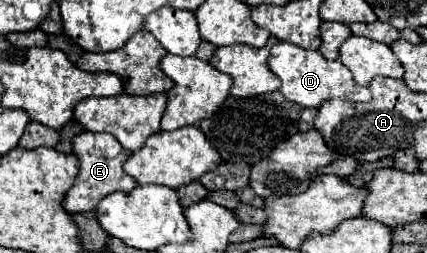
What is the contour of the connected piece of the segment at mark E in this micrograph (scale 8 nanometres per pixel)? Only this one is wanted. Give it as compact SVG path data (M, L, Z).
M82 132L72 138L72 152L78 158L78 176L74 180L74 186L66 192L66 198L62 200L66 212L76 214L76 212L94 210L104 196L118 192L118 190L130 192L134 186L138 186L134 178L122 170L122 164L130 154L120 146L120 142L114 136L106 132L104 134Z

